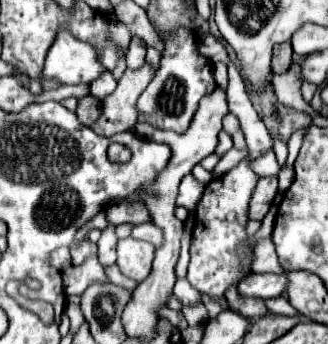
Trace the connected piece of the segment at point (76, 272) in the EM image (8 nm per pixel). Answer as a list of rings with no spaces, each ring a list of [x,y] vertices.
[[[84,260],[80,266],[74,268],[64,268],[64,292],[82,296],[82,292],[90,284],[106,284],[110,282],[104,268],[98,266],[98,260]]]

